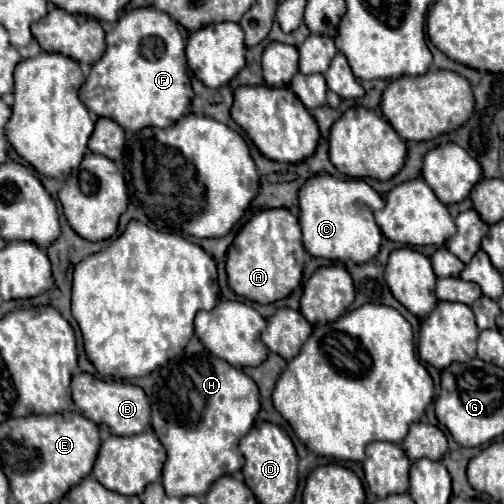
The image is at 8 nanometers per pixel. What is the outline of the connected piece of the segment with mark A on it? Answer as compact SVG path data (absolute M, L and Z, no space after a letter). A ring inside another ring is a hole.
M264 209L242 227L242 231L234 237L234 243L228 249L228 285L236 295L256 301L260 305L274 303L288 297L294 289L301 286L304 259L306 249L302 245L298 219L288 209Z

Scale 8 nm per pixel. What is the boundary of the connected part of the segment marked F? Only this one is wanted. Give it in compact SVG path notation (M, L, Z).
M152 7L132 9L124 13L114 29L106 33L106 51L100 61L92 65L86 83L80 87L80 101L98 117L108 117L116 121L124 131L140 131L144 127L168 127L184 117L190 109L194 91L190 87L190 77L186 73L184 39L178 25L162 11Z

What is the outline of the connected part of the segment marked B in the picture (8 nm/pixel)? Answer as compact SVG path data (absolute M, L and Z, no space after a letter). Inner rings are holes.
M80 373L72 377L72 399L80 413L94 421L96 425L106 425L112 435L138 435L150 427L150 405L146 393L130 383L122 381L102 381L90 373Z

